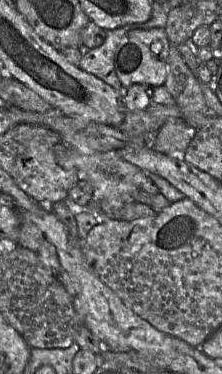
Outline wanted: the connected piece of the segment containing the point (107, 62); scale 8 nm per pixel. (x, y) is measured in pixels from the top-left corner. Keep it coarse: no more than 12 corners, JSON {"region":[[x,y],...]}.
{"region":[[107,30],[99,47],[82,49],[80,69],[119,92],[113,56],[127,32]]}

